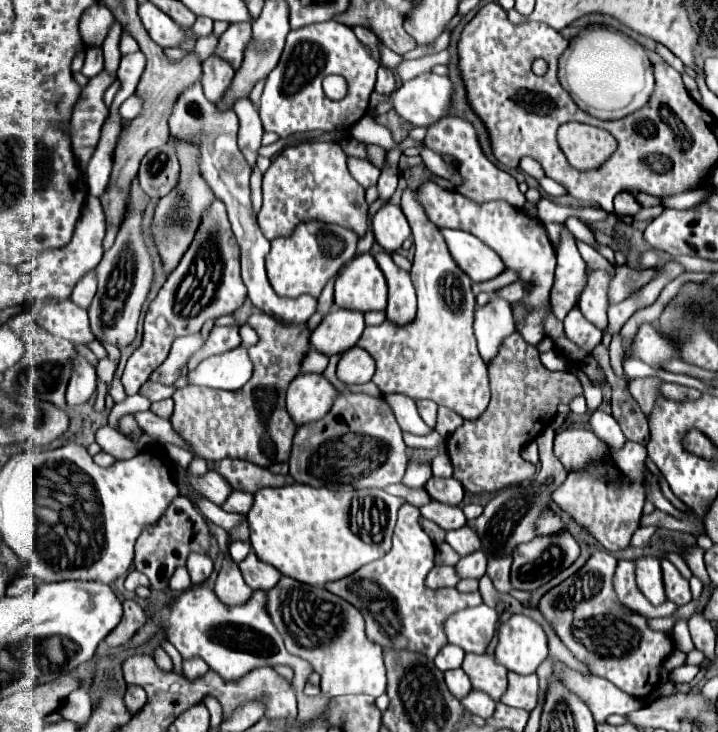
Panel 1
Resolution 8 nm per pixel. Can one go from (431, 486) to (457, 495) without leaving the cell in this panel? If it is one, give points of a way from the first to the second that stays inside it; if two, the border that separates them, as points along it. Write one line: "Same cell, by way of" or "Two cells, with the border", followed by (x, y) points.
Same cell, by way of (443, 497)

